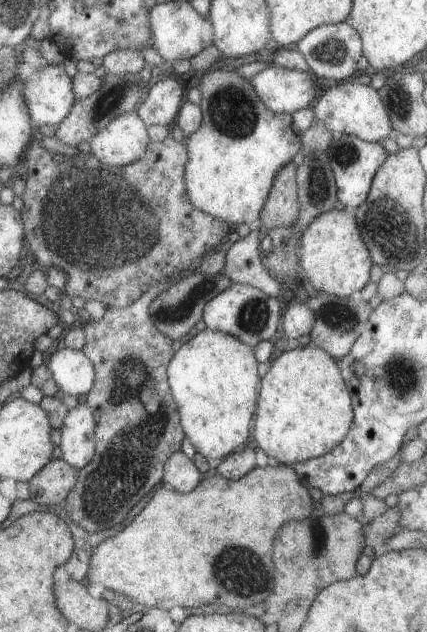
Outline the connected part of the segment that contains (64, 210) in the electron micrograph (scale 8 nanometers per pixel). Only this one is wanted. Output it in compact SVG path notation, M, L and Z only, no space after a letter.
M35 135L32 145L29 145L28 153L23 157L22 172L26 179L27 190L23 193L22 201L24 202L21 211L25 225L25 243L27 245L26 252L29 258L35 259L39 265L46 267L57 267L67 275L66 286L63 291L72 299L77 297L83 300L95 300L102 302L105 307L125 308L140 300L142 296L153 285L159 281L165 281L169 277L179 276L181 271L185 271L187 265L195 259L195 257L203 258L210 253L213 247L217 246L220 241L224 241L229 235L232 227L225 224L225 221L213 218L199 209L190 205L189 199L186 197L184 185L184 168L187 161L187 151L183 141L175 141L173 137L167 135L160 143L149 141L148 150L141 160L133 161L133 164L123 165L122 167L104 165L95 155L91 153L78 152L72 156L55 155L51 151L45 149L42 145L41 137Z

